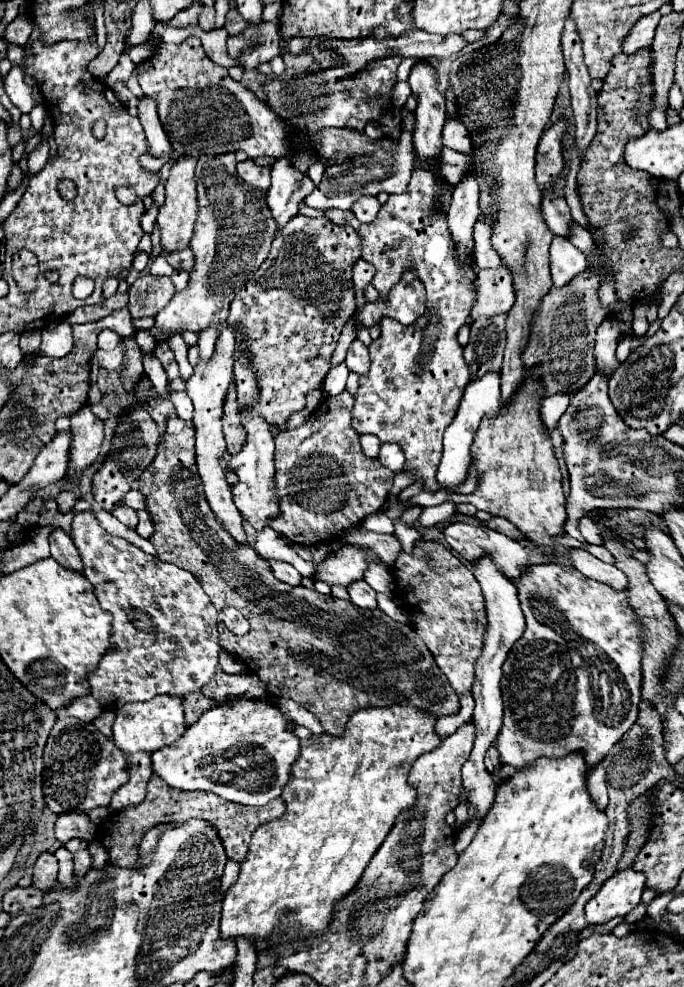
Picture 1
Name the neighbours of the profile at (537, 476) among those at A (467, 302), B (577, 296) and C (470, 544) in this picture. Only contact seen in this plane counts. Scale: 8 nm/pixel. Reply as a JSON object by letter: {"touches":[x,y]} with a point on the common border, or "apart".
{"A":{"touches":[432,491]},"B":{"touches":[539,376]},"C":{"touches":[538,549]}}

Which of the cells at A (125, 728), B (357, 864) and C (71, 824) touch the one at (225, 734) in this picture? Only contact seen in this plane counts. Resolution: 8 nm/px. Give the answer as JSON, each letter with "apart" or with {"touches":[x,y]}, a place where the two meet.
{"A":{"touches":[172,743]},"B":{"touches":[290,767]},"C":"apart"}

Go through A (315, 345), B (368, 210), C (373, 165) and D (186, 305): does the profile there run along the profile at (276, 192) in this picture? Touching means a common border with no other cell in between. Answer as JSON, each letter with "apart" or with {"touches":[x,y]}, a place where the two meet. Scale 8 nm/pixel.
{"A":{"touches":[288,219]},"B":"apart","C":{"touches":[310,192]},"D":{"touches":[270,211]}}

